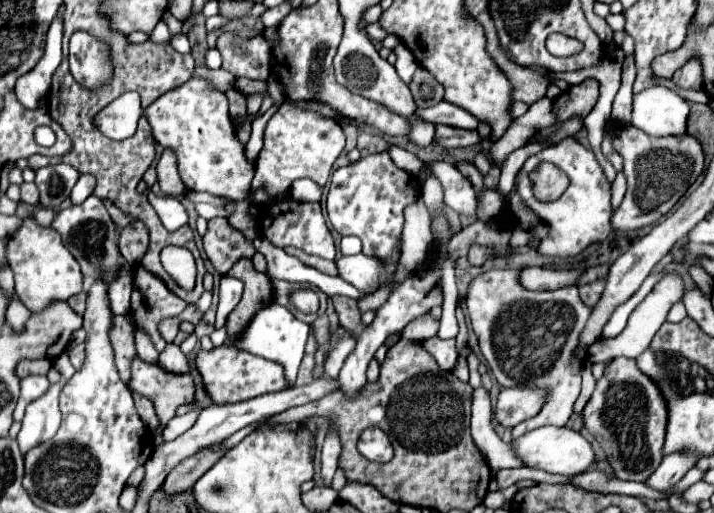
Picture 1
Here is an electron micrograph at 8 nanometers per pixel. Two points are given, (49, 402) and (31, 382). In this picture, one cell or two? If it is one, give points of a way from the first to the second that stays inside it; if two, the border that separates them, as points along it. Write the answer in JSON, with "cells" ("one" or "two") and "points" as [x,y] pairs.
{"cells":"two","points":[[22,421],[26,407],[33,400],[45,394],[49,389],[50,383]]}

